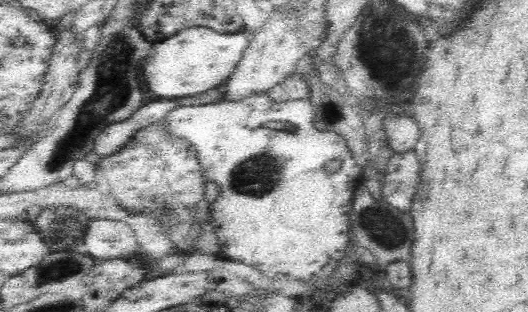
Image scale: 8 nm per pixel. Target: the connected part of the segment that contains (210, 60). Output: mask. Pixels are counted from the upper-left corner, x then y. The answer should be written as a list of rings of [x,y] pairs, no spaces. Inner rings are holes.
[[[192,26],[163,42],[154,43],[150,55],[142,64],[145,89],[160,103],[165,98],[175,101],[181,96],[195,96],[223,84],[248,47],[248,34],[223,34],[208,26]]]

